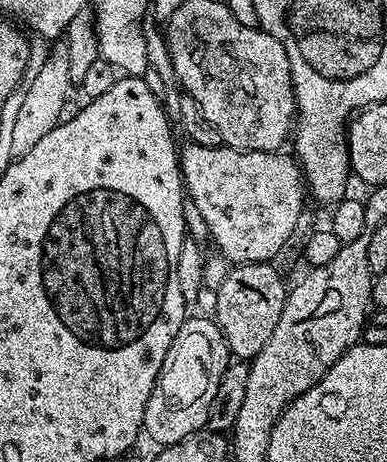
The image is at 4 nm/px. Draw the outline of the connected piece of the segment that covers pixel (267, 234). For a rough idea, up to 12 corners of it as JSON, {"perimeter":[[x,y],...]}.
{"perimeter":[[184,144],[188,198],[231,263],[271,263],[303,213],[294,156]]}

